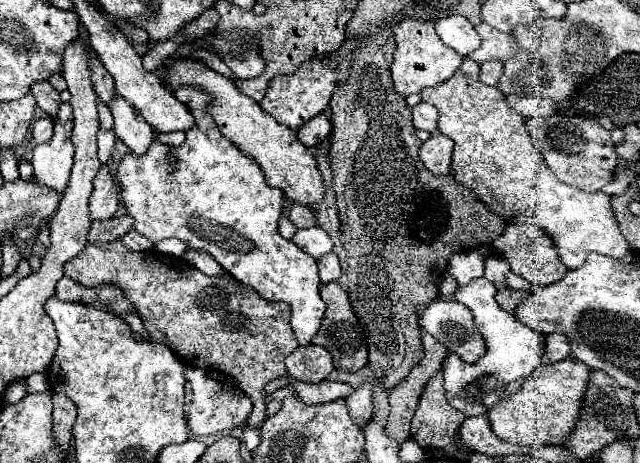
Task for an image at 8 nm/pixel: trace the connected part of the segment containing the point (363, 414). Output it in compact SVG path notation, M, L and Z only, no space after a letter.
M366 381L362 387L358 387L354 391L352 397L348 397L348 411L352 421L356 421L358 427L364 427L366 421L370 421L372 417L372 401L370 401L370 383Z

